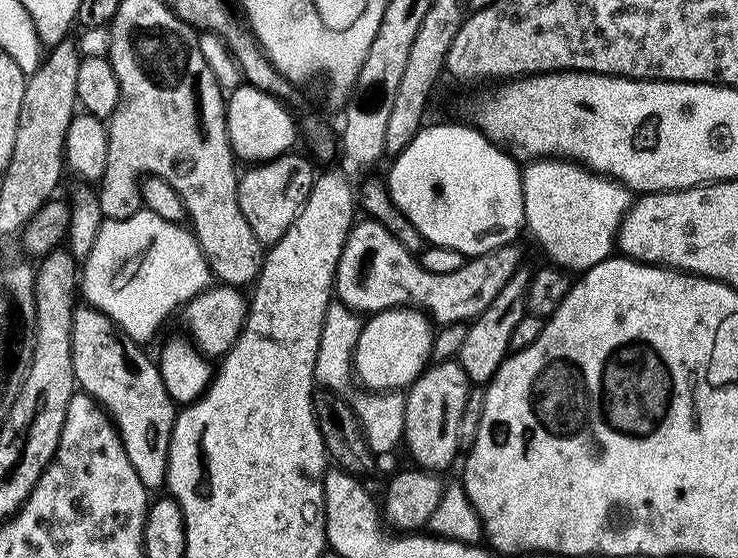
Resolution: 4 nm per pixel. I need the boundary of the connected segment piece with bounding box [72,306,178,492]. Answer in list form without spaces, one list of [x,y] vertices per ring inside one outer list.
[[[77,307],[72,327],[72,361],[77,385],[81,391],[103,405],[112,417],[139,481],[148,491],[155,492],[167,481],[169,444],[178,408],[162,382],[159,363],[153,357],[151,360],[144,351],[141,345],[130,339],[121,328],[116,327],[110,317],[99,312],[97,308]]]

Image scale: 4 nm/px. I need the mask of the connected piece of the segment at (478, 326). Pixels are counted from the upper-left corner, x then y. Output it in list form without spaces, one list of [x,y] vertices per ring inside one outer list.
[[[521,266],[517,272],[512,275],[510,282],[498,290],[498,298],[482,310],[482,314],[468,324],[466,330],[466,339],[462,341],[462,350],[458,357],[462,370],[466,370],[469,381],[476,386],[487,386],[494,378],[498,366],[510,354],[513,347],[512,335],[516,332],[516,327],[523,320],[526,320],[526,305],[528,302],[528,282],[530,272],[527,267]]]

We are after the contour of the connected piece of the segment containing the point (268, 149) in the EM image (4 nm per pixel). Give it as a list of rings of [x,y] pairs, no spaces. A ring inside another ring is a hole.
[[[241,83],[227,93],[224,117],[232,155],[237,161],[273,160],[275,156],[285,155],[291,149],[288,147],[298,140],[298,120],[292,117],[288,108],[291,107],[285,101],[258,90],[252,84]]]

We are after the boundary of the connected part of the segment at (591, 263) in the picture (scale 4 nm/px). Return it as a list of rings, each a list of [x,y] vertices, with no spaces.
[[[536,158],[525,163],[522,168],[522,194],[524,195],[524,222],[527,231],[532,231],[532,236],[544,247],[547,259],[558,268],[563,268],[572,274],[583,274],[588,269],[598,266],[598,262],[608,259],[616,248],[616,231],[620,229],[620,223],[634,199],[633,193],[616,180],[609,180],[606,176],[600,176],[596,172],[589,172],[583,164],[577,164],[567,158]]]

